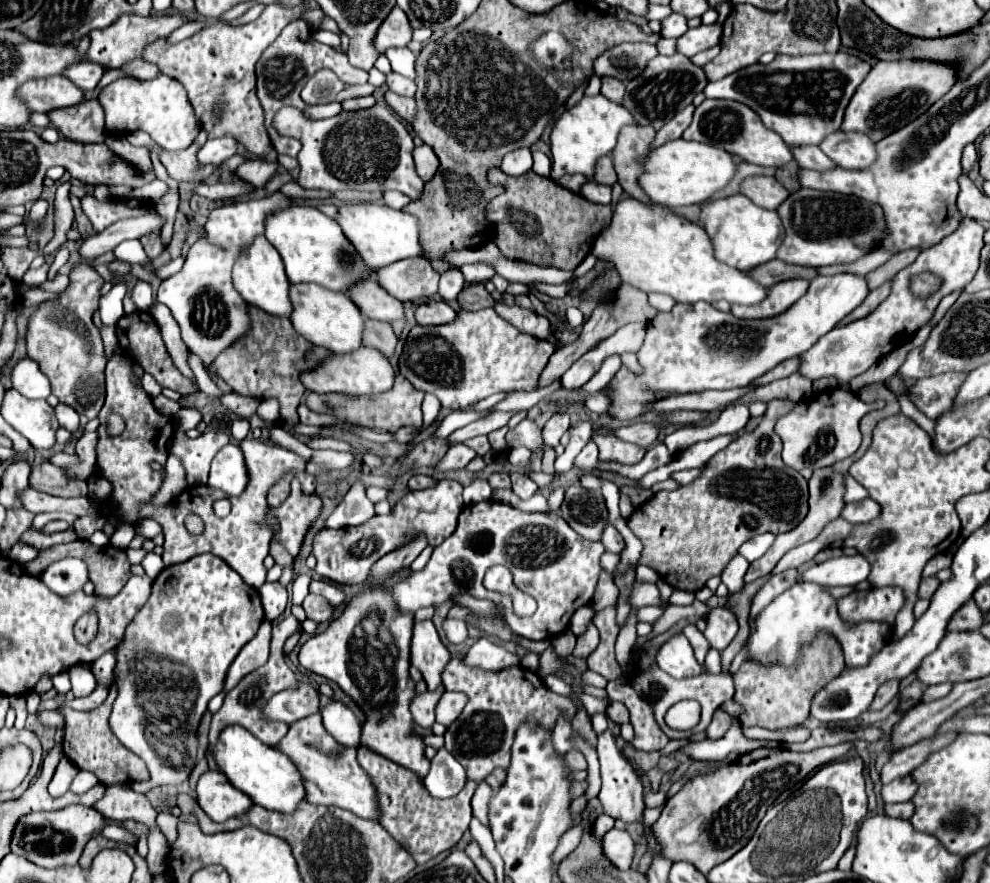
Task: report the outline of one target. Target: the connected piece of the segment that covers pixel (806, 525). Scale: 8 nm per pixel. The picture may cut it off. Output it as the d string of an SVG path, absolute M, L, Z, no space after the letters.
M822 467L822 469L816 469L816 471L814 471L814 475L810 477L810 511L808 511L806 519L804 519L798 527L794 527L794 531L788 531L788 533L778 535L776 541L774 541L774 545L770 547L770 551L766 551L766 555L764 555L762 559L750 563L750 569L748 569L746 577L744 577L744 583L752 583L752 581L756 581L756 579L768 575L768 573L774 569L774 565L780 561L780 557L782 557L788 549L794 549L794 547L798 547L798 545L802 545L802 543L808 543L808 541L816 539L816 537L820 535L820 531L822 531L830 521L834 521L834 519L840 517L840 513L842 513L842 509L844 509L844 505L846 505L846 503L844 503L844 489L846 489L846 483L844 483L844 481L846 481L846 473L838 473L838 471L834 471L832 467Z

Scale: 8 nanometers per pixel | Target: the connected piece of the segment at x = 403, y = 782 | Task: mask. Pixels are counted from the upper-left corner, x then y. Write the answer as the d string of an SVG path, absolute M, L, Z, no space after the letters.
M358 747L358 761L374 779L378 787L378 803L382 803L382 827L414 857L418 865L428 863L442 851L452 849L468 829L472 821L470 799L474 795L474 781L454 797L454 799L434 799L424 787L424 781L410 769L392 763L390 759L368 751L366 747Z

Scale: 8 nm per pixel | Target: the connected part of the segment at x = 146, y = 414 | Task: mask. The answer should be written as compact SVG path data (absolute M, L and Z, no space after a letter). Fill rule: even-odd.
M114 355L108 365L106 365L106 403L100 411L100 441L98 441L98 469L100 475L112 481L112 503L126 511L130 519L136 519L136 507L140 503L146 503L162 485L164 479L164 469L162 471L152 471L150 463L166 463L168 457L168 443L174 435L174 421L170 417L164 417L156 411L152 405L152 399L144 393L144 389L136 389L130 383L132 375L132 363L126 363L122 355ZM110 413L116 413L124 419L126 429L118 435L112 437L106 427L106 419Z

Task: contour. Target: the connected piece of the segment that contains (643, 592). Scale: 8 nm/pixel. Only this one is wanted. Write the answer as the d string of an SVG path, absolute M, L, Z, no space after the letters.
M634 583L634 591L630 595L630 605L634 607L634 603L638 603L638 607L644 607L644 605L670 605L670 601L662 601L660 597L660 591L656 585L652 583Z

